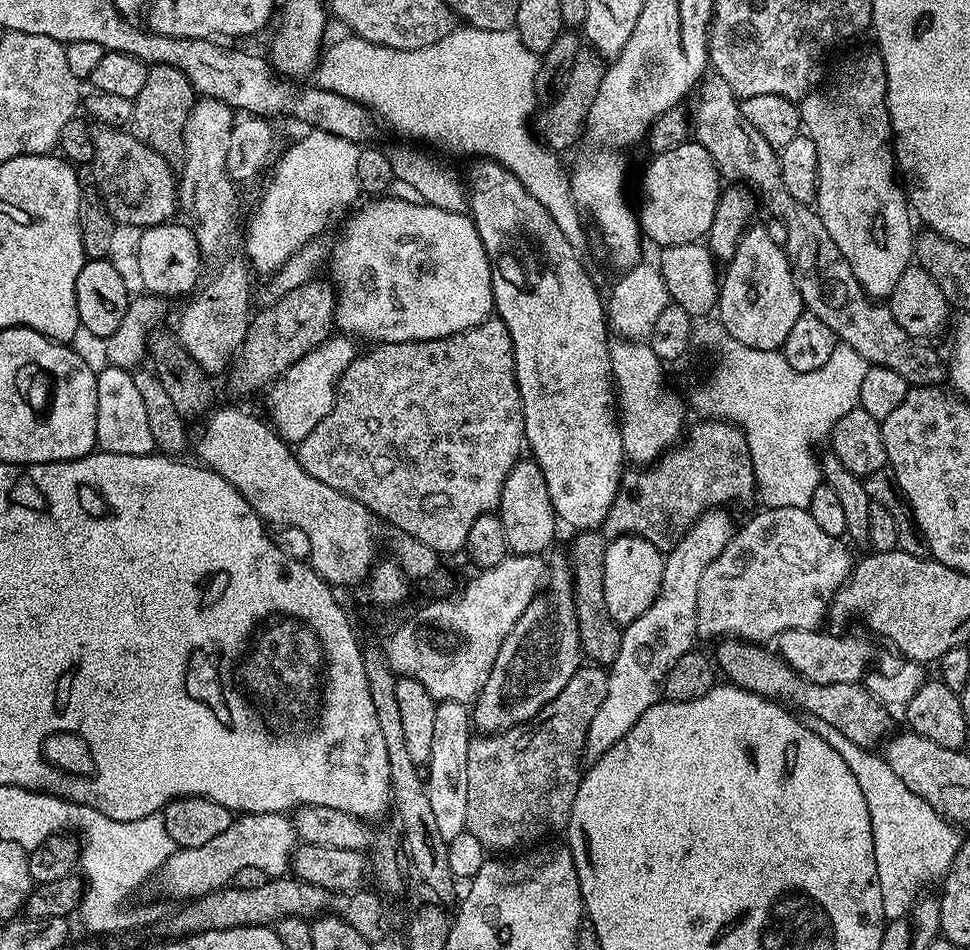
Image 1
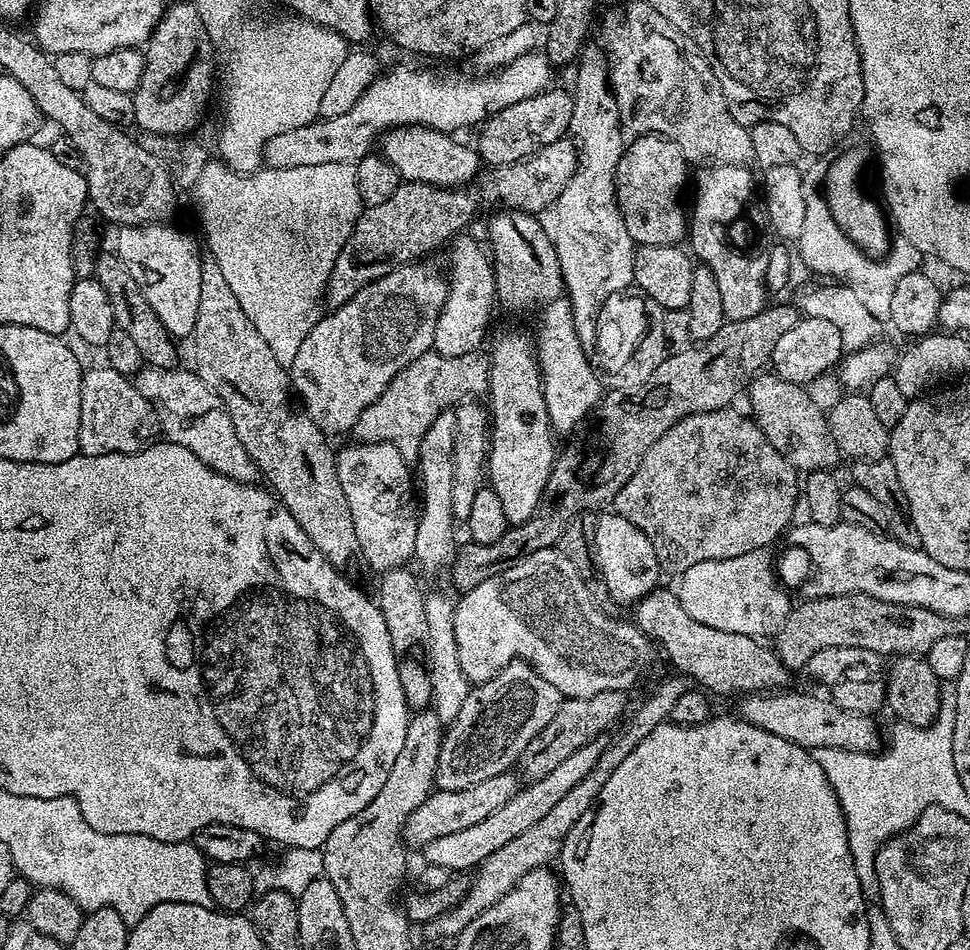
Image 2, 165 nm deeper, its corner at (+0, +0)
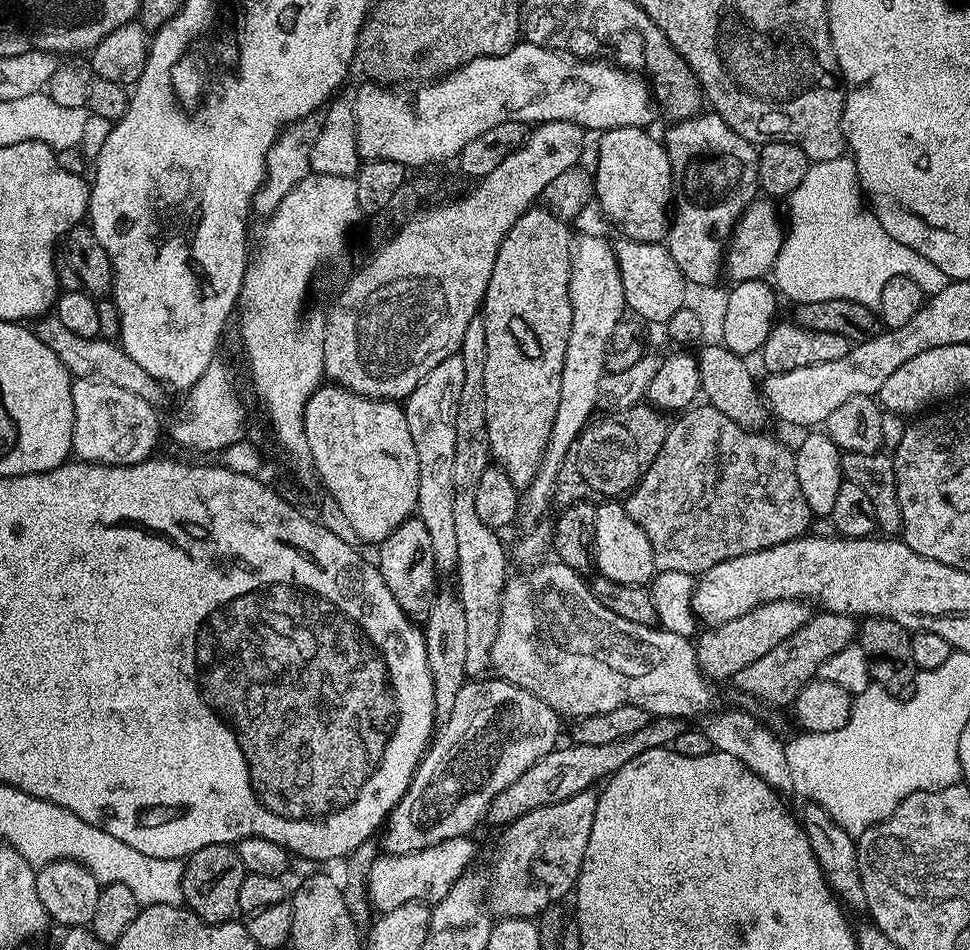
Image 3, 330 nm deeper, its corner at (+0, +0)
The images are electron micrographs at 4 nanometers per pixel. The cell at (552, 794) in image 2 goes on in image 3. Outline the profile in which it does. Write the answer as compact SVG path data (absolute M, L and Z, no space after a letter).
M468 836L450 838L426 850L418 850L401 856L380 854L380 857L369 868L368 880L366 879L369 905L377 913L383 914L402 906L403 903L435 902L446 898L454 882L458 882L458 878L471 869L468 867L471 866L475 856L476 844Z

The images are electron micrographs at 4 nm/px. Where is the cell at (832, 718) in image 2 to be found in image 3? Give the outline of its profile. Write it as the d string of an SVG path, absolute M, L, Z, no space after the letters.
M657 716L641 730L614 742L601 745L571 743L566 744L564 748L558 746L530 766L517 782L512 782L506 790L495 796L494 802L488 808L487 823L504 828L538 806L552 805L554 802L565 801L576 793L587 791L594 786L592 784L605 781L638 754L654 748L669 747L674 739L687 731L687 728L687 721L683 717Z

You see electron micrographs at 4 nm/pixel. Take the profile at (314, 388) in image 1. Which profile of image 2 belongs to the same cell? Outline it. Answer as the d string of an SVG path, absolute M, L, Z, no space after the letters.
M409 262L393 268L390 274L362 286L340 308L321 315L316 325L306 334L302 347L290 366L290 384L304 399L303 411L326 434L351 433L362 410L366 410L390 386L393 378L422 354L433 351L434 330L440 311L448 296L448 282L436 268L427 268L421 262Z

